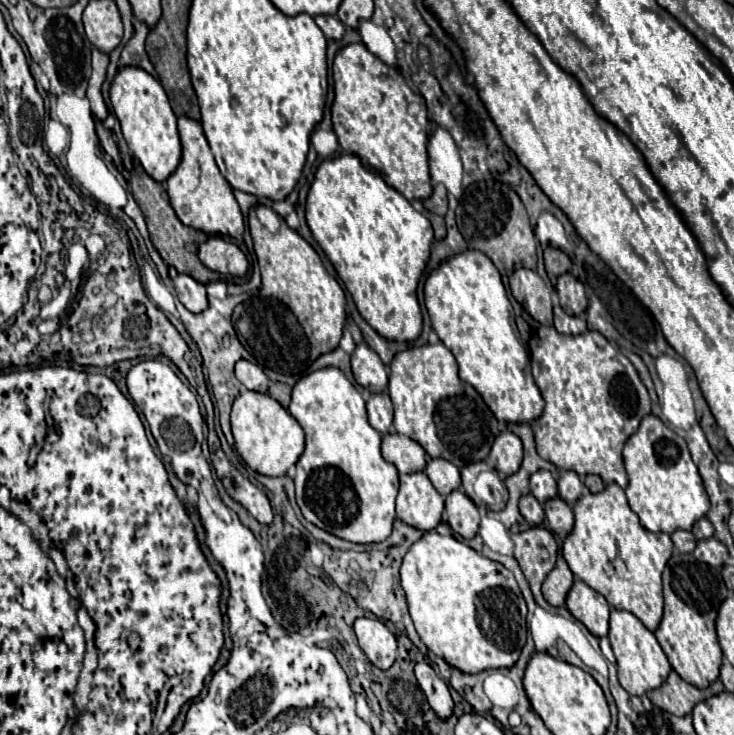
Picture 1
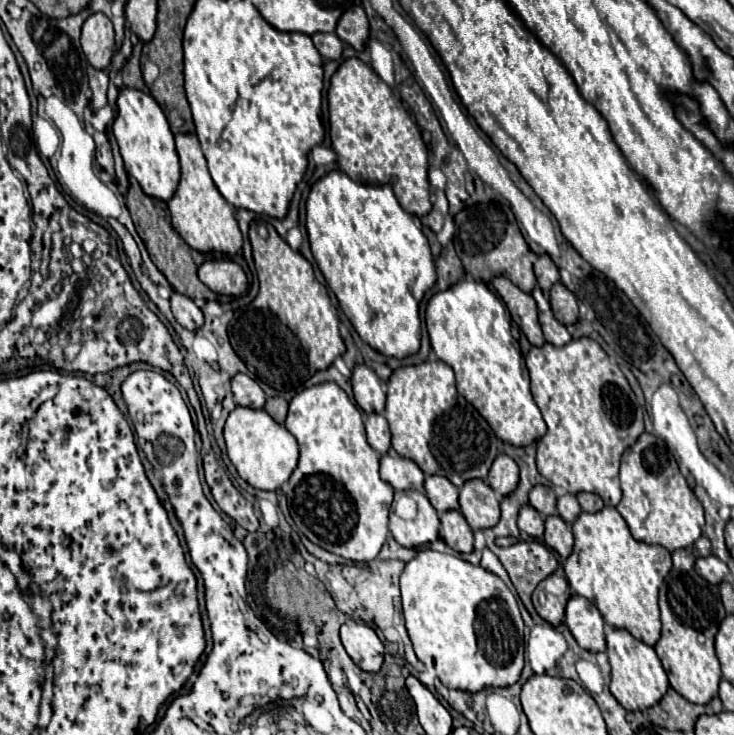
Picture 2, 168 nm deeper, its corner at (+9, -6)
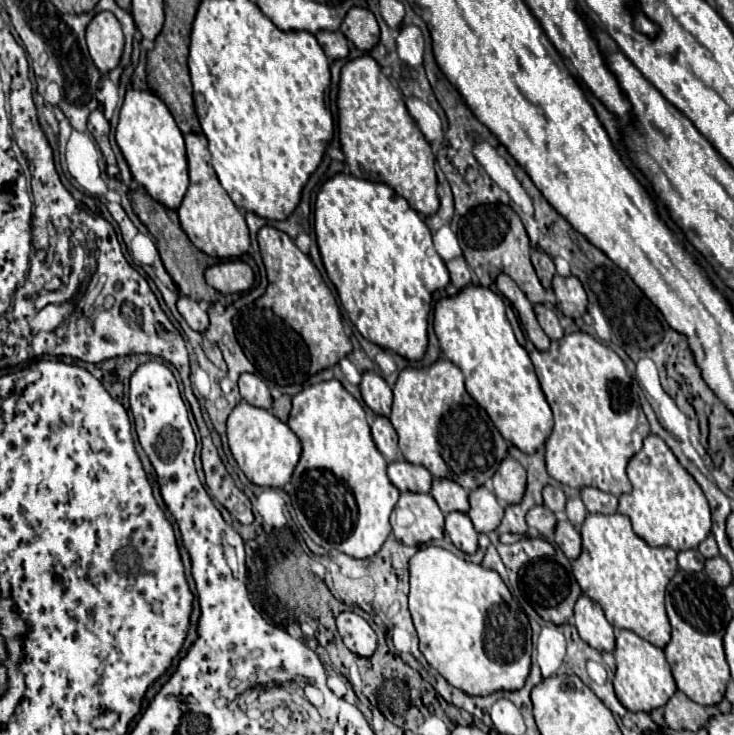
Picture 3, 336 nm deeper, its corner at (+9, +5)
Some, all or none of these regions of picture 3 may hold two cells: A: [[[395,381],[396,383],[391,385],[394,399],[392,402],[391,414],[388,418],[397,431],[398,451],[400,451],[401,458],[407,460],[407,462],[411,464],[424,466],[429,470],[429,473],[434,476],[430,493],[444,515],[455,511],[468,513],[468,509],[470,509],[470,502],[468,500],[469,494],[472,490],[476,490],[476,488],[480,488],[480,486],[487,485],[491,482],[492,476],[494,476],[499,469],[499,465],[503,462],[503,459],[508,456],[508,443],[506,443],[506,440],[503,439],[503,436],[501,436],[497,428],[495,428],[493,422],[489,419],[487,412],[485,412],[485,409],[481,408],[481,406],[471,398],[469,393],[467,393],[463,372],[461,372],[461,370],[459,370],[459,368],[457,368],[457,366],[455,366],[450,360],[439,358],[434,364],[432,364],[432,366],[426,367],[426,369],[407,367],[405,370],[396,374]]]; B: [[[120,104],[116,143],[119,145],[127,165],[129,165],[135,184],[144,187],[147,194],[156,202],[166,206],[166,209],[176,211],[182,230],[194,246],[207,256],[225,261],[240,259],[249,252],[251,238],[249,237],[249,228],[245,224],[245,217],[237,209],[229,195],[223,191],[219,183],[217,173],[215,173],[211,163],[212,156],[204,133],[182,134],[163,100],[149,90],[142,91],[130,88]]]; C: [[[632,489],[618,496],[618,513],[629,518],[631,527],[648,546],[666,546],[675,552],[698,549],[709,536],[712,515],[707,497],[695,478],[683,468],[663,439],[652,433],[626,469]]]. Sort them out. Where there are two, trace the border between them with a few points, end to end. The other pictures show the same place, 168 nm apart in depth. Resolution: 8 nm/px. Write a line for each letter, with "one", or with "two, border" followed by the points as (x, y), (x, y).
A: two, border (434, 478), (452, 479), (470, 492)
B: two, border (184, 135), (183, 140), (189, 183), (178, 208), (175, 210)
C: one

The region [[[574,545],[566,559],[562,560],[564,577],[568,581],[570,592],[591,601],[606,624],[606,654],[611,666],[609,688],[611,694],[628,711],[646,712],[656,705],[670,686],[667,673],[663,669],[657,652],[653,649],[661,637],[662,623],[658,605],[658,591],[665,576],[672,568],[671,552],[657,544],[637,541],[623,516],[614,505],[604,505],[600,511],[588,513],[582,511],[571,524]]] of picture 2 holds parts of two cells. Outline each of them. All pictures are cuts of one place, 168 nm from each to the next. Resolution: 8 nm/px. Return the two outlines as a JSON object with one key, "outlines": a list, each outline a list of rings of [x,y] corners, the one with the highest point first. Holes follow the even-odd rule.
{"outlines":[[[[604,505],[594,513],[582,511],[571,528],[573,550],[561,563],[570,592],[591,601],[606,626],[625,629],[635,639],[655,646],[662,628],[658,591],[672,568],[671,552],[657,544],[637,541],[614,505]]],[[[606,626],[606,654],[611,666],[611,694],[628,711],[646,712],[656,705],[670,686],[667,673],[653,647],[635,639],[629,631]]]]}

